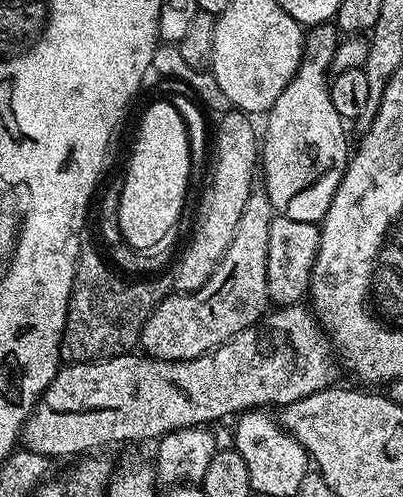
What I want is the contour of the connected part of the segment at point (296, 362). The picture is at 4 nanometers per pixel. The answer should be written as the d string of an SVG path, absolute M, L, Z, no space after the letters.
M305 305L279 306L271 309L257 324L244 328L223 346L209 350L192 360L169 362L151 358L142 352L121 354L99 362L66 364L48 384L30 418L22 426L21 445L48 459L66 458L69 454L86 456L113 442L146 442L185 426L206 426L221 418L237 416L247 410L281 408L317 390L327 389L334 374L335 355L313 309Z

